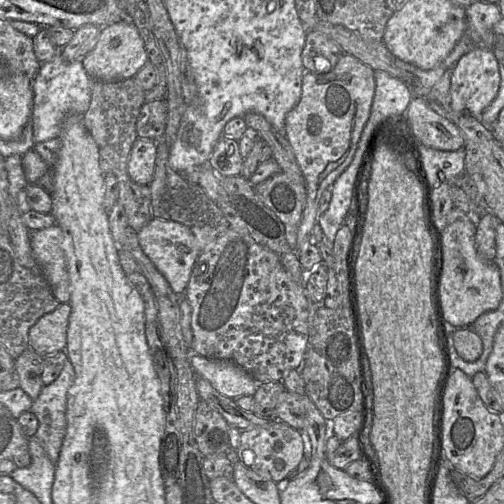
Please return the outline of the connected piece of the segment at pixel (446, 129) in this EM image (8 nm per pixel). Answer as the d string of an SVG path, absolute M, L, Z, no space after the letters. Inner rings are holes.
M424 97L412 98L404 118L417 144L442 151L456 151L465 146L460 129L443 113L432 109Z

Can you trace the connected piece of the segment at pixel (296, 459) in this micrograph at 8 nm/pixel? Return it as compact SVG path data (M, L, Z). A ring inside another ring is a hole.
M275 420L269 427L255 427L240 432L236 453L239 461L264 477L270 477L278 483L294 470L303 458L303 439L299 430L286 423Z

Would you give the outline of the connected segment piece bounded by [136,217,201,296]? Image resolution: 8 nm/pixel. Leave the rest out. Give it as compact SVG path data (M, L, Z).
M153 217L136 233L143 252L165 277L173 292L179 296L184 295L194 263L201 253L198 241L191 230L179 222Z

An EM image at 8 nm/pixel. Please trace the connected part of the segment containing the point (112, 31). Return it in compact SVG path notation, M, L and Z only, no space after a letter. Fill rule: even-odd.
M129 19L101 27L95 47L85 57L82 64L94 80L113 81L133 78L149 61L142 37Z

